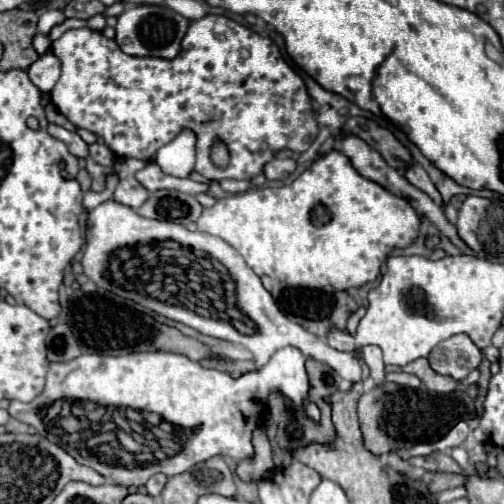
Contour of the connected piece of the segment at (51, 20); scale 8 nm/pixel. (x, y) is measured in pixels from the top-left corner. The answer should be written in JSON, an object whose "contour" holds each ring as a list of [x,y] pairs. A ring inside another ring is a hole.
{"contour":[[[43,10],[43,12],[39,14],[37,30],[39,30],[41,34],[49,34],[49,30],[51,30],[55,24],[63,22],[63,20],[65,20],[65,14],[63,14],[61,10]]]}

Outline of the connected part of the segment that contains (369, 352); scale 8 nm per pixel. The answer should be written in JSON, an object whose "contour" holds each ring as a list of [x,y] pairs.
{"contour":[[[369,344],[369,346],[365,346],[365,348],[361,350],[361,356],[363,356],[363,360],[369,364],[369,368],[371,368],[371,378],[373,378],[377,384],[383,384],[383,380],[385,380],[385,372],[383,372],[385,364],[383,364],[383,352],[381,352],[381,348]]]}

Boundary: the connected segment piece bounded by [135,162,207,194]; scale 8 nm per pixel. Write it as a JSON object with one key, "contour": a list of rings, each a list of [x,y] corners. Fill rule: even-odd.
{"contour":[[[149,162],[143,170],[139,170],[135,174],[135,178],[139,180],[139,184],[143,188],[147,188],[149,192],[153,190],[181,190],[185,194],[199,194],[199,192],[205,192],[207,190],[207,184],[199,184],[199,182],[193,182],[191,178],[175,178],[175,176],[169,176],[169,174],[163,174],[161,168],[155,164],[155,162]]]}

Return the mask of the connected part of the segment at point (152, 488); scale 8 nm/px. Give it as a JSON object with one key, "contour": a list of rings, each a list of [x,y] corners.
{"contour":[[[155,474],[155,476],[151,476],[151,478],[147,480],[147,484],[145,484],[147,494],[153,496],[153,498],[157,498],[157,496],[161,494],[165,482],[167,482],[167,476],[165,476],[165,474]]]}

